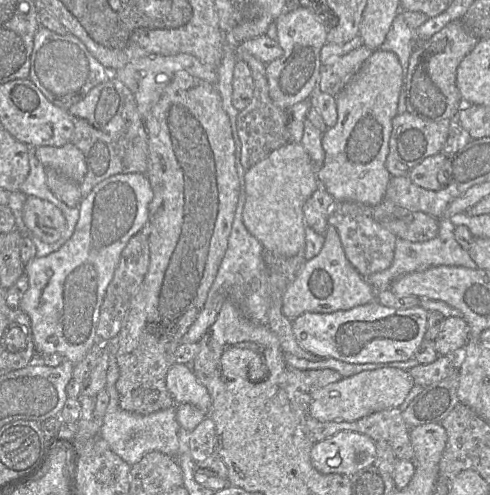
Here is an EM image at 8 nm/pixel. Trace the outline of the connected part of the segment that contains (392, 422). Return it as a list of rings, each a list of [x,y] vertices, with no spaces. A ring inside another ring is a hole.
[[[400,408],[378,411],[357,421],[342,422],[341,425],[339,431],[359,432],[374,442],[386,441],[398,460],[414,460],[410,428],[405,423]]]

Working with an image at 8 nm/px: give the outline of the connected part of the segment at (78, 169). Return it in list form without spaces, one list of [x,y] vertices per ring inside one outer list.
[[[72,143],[36,147],[35,156],[45,168],[54,169],[74,182],[81,182],[87,172],[83,153]]]

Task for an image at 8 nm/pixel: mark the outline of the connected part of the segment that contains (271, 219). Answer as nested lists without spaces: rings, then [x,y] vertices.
[[[289,142],[275,150],[244,175],[245,203],[243,223],[270,257],[289,258],[304,254],[305,228],[303,206],[318,189],[317,169],[300,143]]]

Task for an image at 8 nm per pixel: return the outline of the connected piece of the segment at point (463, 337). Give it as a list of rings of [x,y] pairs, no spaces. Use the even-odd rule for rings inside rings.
[[[463,317],[446,318],[434,340],[439,356],[452,356],[464,349],[470,336],[469,326]]]

